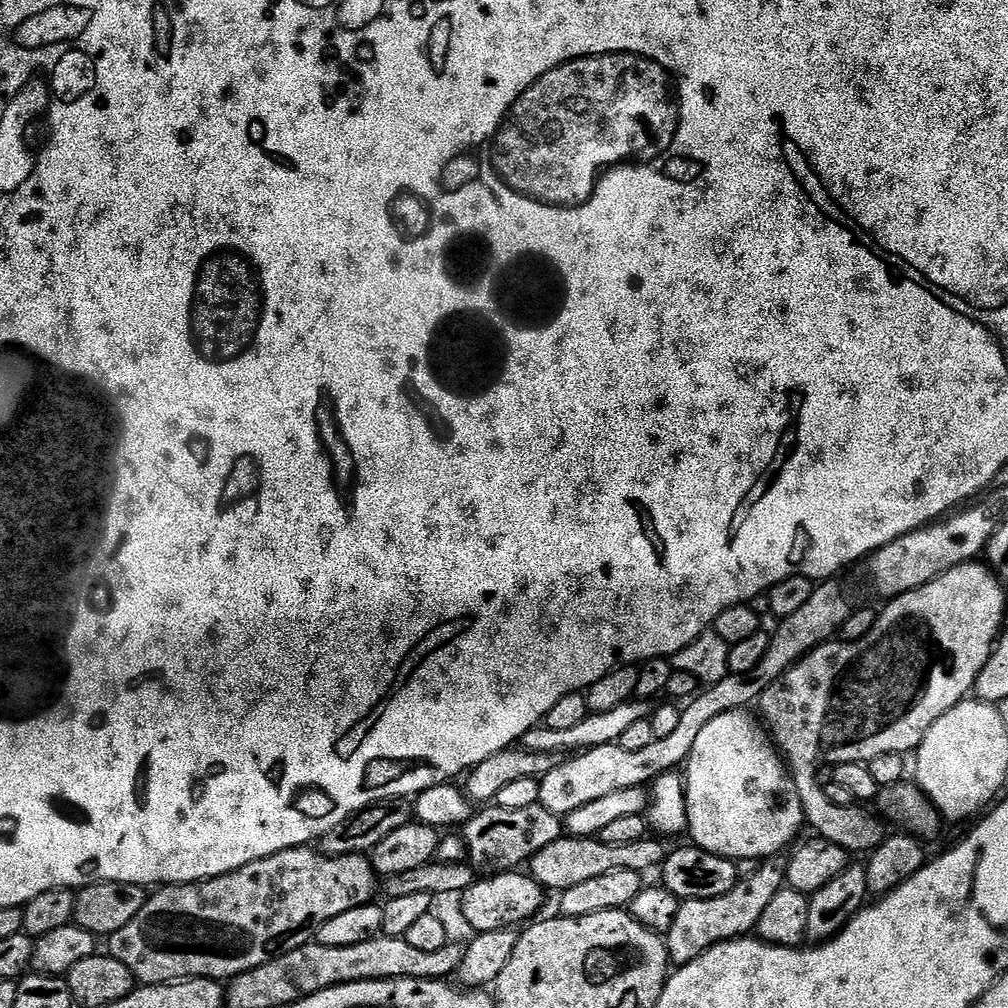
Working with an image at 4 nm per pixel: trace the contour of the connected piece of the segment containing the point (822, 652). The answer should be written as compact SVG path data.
M973 562L958 566L938 578L934 578L934 582L926 582L926 586L922 586L918 590L910 590L906 594L895 596L893 600L887 601L883 605L884 609L882 607L879 609L874 626L870 630L870 634L866 634L866 638L856 641L855 644L845 644L843 642L821 644L813 652L808 653L803 660L793 664L790 671L785 672L780 679L776 680L760 695L758 701L759 719L762 721L772 743L776 745L793 782L796 783L796 789L804 807L804 818L807 827L809 829L812 827L816 831L813 833L819 839L834 842L834 846L842 846L842 850L846 850L849 854L856 854L856 852L870 854L886 839L886 831L884 832L883 826L876 820L868 820L866 813L856 812L857 810L842 810L830 803L826 798L822 785L816 781L816 775L825 766L849 764L850 762L863 764L878 758L878 754L890 754L891 752L908 754L908 751L911 753L916 750L922 742L923 736L930 730L930 726L956 704L962 703L969 693L975 689L978 674L982 670L982 666L986 666L986 662L992 657L992 649L1002 632L1000 627L1004 624L1004 592L1006 592L1005 585L1001 584L983 563Z

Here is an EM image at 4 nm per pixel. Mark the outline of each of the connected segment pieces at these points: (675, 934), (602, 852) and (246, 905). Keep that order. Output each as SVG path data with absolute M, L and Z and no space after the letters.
M768 858L757 867L754 874L737 879L736 884L726 894L713 900L683 901L674 917L674 926L666 934L668 959L673 965L694 962L706 950L727 940L738 940L755 933L758 918L766 911L766 905L774 899L774 894L785 887L786 864L780 858Z
M564 834L559 840L550 842L550 846L538 850L538 854L532 856L530 875L539 882L541 888L553 888L553 893L559 894L570 886L587 882L589 878L610 874L610 870L634 870L647 874L651 868L659 869L663 865L666 848L659 843L663 844L659 839L645 838L638 842L626 842L626 846L606 846L599 838Z
M312 846L291 848L290 850L282 850L278 854L270 854L270 858L250 862L224 876L216 876L213 880L201 880L199 884L174 884L153 891L149 895L148 901L142 906L142 910L138 910L138 914L133 920L127 926L122 926L122 930L118 930L113 936L107 937L107 951L114 958L118 958L118 962L122 962L122 966L129 968L133 977L144 986L170 984L190 980L194 976L204 976L207 980L227 982L234 976L240 976L242 973L254 970L274 958L286 955L290 950L298 950L303 944L309 943L315 937L317 930L326 922L330 922L330 918L338 918L338 914L346 914L346 910L350 910L354 906L366 906L373 903L377 899L376 892L378 896L378 873L373 870L371 859L367 855L325 856L323 852Z

